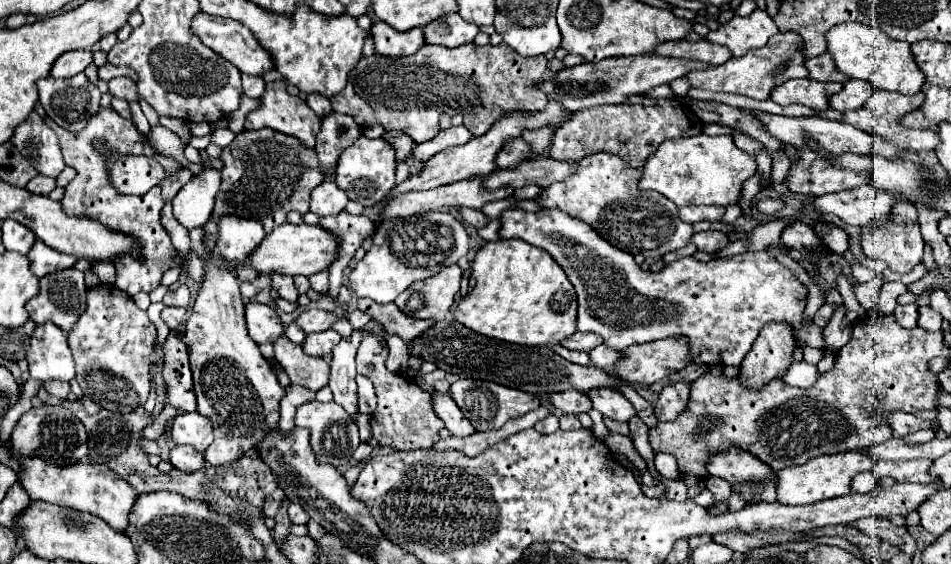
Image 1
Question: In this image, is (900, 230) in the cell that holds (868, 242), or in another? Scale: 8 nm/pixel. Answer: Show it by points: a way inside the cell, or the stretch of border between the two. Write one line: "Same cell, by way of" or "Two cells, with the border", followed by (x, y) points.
Same cell, by way of (875, 249)

